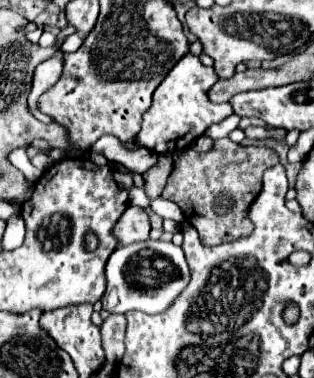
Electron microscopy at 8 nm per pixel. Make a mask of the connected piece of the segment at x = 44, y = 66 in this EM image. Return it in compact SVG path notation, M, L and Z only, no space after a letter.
M58 51L54 57L50 57L48 61L40 63L36 69L34 69L34 79L32 79L32 91L30 91L30 97L28 97L28 103L32 109L38 109L36 107L36 99L48 89L52 87L52 83L56 83L56 79L60 79L62 75L62 51Z

